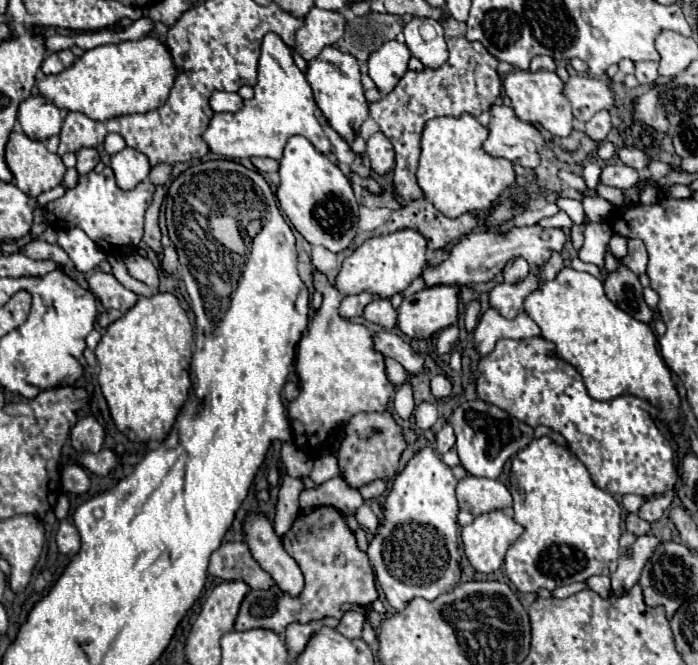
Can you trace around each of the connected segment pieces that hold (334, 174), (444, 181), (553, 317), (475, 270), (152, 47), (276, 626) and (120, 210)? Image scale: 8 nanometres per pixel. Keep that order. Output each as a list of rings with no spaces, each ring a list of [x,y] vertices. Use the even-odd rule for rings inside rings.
[[[292,136],[280,160],[278,202],[294,228],[312,244],[320,244],[332,252],[346,250],[358,232],[358,202],[352,186],[338,164],[320,154],[304,136]]]
[[[474,116],[460,118],[434,118],[428,120],[420,146],[420,164],[418,164],[418,184],[426,196],[446,218],[458,218],[466,212],[488,212],[500,194],[514,186],[516,174],[510,160],[488,156],[482,150],[488,130]]]
[[[564,268],[556,276],[556,280],[544,282],[542,288],[534,290],[524,300],[524,312],[530,314],[530,318],[540,326],[542,338],[550,340],[554,344],[552,356],[572,364],[580,372],[580,376],[588,388],[588,394],[592,398],[612,400],[622,394],[632,394],[632,396],[644,398],[660,410],[660,420],[664,420],[666,424],[672,424],[672,432],[680,430],[680,424],[678,424],[680,396],[676,392],[672,372],[668,370],[668,366],[664,364],[664,360],[658,354],[655,332],[648,324],[640,324],[638,320],[632,320],[632,316],[628,316],[626,312],[620,312],[620,308],[616,308],[616,304],[612,304],[606,298],[604,286],[598,278],[594,278],[588,272]]]
[[[522,226],[522,228],[510,228],[508,232],[470,232],[462,236],[450,250],[448,258],[442,264],[436,266],[424,266],[422,278],[426,288],[432,286],[468,286],[468,284],[480,284],[492,280],[496,274],[502,272],[508,260],[524,258],[532,268],[542,266],[548,262],[552,252],[560,252],[566,244],[568,236],[560,228],[544,228],[544,226]]]
[[[154,38],[136,42],[104,44],[86,50],[70,68],[60,74],[44,76],[38,82],[38,94],[48,98],[60,110],[82,112],[92,120],[110,120],[124,114],[140,114],[158,108],[168,98],[176,78],[176,66],[164,44]]]
[[[316,506],[310,512],[300,512],[292,528],[280,538],[284,550],[298,562],[304,574],[304,590],[300,596],[292,598],[284,594],[278,586],[268,590],[250,590],[240,604],[240,612],[234,630],[264,628],[276,634],[284,634],[286,626],[292,622],[308,624],[312,620],[322,620],[326,616],[342,616],[342,604],[368,606],[378,598],[374,572],[368,556],[358,550],[352,530],[346,526],[344,516],[332,506]]]
[[[106,166],[102,174],[90,172],[86,176],[80,176],[80,182],[76,188],[66,190],[66,194],[46,206],[46,222],[54,230],[68,228],[68,220],[74,220],[76,226],[80,226],[104,252],[114,250],[126,250],[136,248],[142,240],[144,232],[144,212],[148,204],[152,202],[154,184],[150,180],[140,182],[134,190],[120,190],[114,180],[114,172]]]

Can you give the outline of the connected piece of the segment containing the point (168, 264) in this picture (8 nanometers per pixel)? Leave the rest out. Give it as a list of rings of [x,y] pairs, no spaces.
[[[170,246],[170,248],[166,248],[162,252],[162,268],[168,274],[176,274],[176,270],[178,270],[178,254],[176,254],[174,246]]]

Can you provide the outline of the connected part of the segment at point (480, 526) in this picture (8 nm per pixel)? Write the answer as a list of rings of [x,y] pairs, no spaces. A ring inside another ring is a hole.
[[[492,510],[474,518],[472,524],[462,528],[464,552],[474,566],[474,570],[482,574],[496,572],[510,544],[514,544],[524,528],[502,510]]]

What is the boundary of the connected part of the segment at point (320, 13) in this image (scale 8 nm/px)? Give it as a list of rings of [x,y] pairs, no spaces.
[[[312,8],[304,18],[304,26],[296,30],[294,52],[298,52],[306,62],[314,60],[324,46],[334,44],[344,34],[344,18],[338,12]]]

